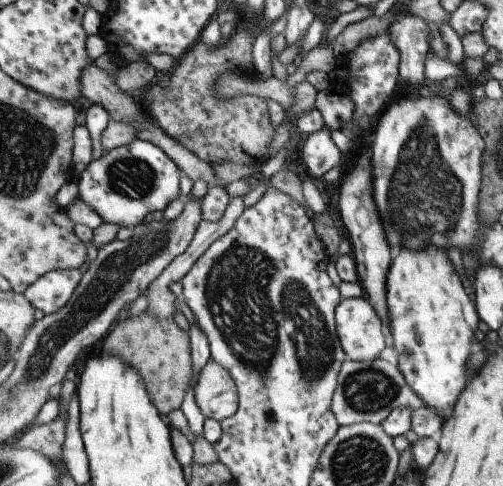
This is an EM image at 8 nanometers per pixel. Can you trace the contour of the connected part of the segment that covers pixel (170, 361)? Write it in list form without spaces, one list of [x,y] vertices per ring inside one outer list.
[[[141,313],[137,317],[130,317],[124,321],[117,321],[100,341],[99,348],[103,347],[105,353],[117,355],[123,359],[127,365],[131,365],[135,371],[139,371],[139,377],[147,389],[147,395],[157,414],[165,418],[167,414],[180,407],[186,388],[190,383],[190,378],[195,374],[190,365],[190,348],[188,345],[188,335],[181,332],[171,318],[161,320]]]

